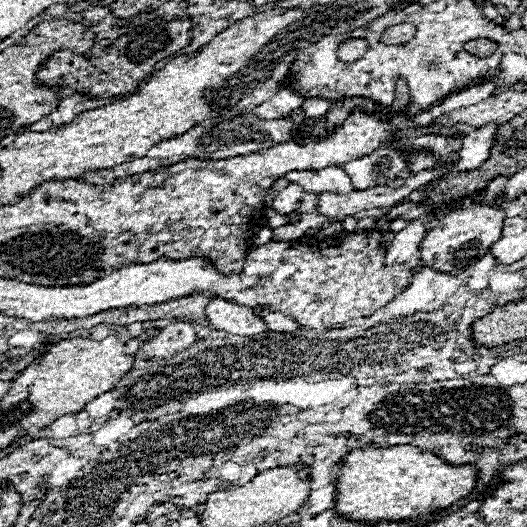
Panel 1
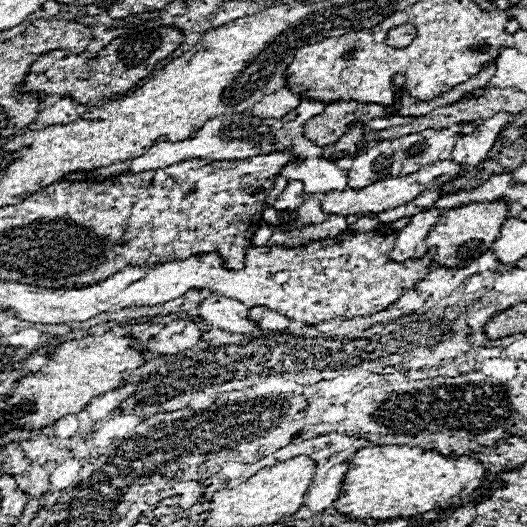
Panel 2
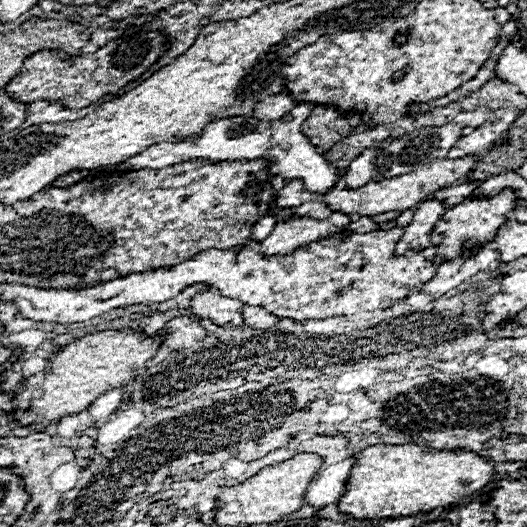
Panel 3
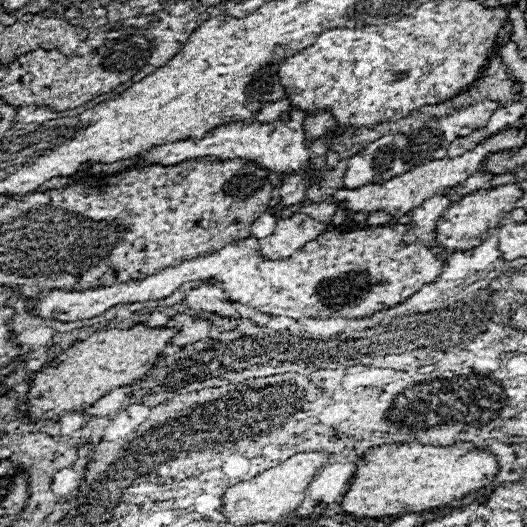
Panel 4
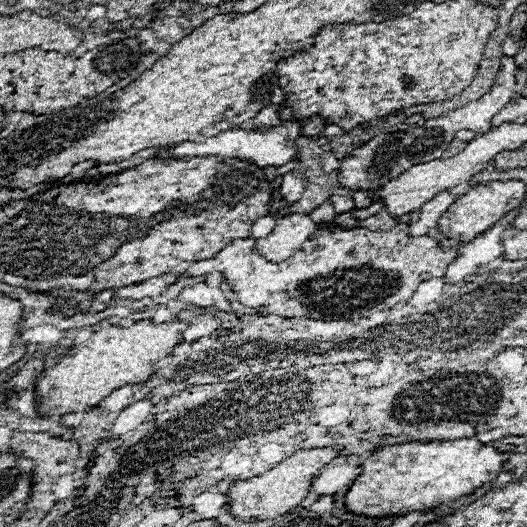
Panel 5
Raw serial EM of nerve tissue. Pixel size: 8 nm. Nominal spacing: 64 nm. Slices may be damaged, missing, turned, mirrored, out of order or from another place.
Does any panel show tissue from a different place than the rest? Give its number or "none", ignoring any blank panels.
none

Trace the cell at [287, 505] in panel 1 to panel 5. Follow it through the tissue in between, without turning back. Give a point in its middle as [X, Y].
[278, 490]

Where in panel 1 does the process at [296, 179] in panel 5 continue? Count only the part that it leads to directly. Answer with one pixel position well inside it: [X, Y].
[290, 200]

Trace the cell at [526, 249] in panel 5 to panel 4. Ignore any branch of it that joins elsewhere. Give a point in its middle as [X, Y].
[515, 241]

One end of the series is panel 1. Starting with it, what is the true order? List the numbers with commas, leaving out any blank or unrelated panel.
1, 2, 3, 4, 5

